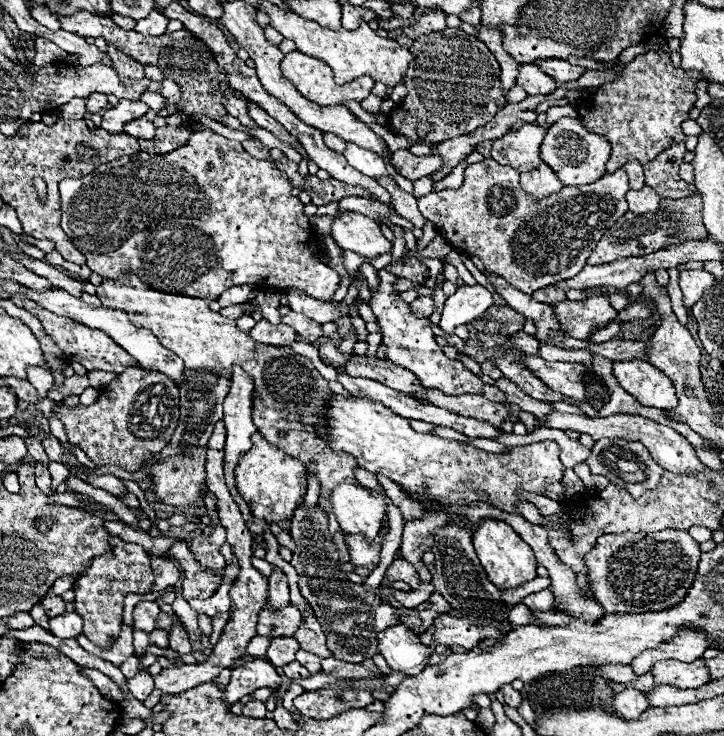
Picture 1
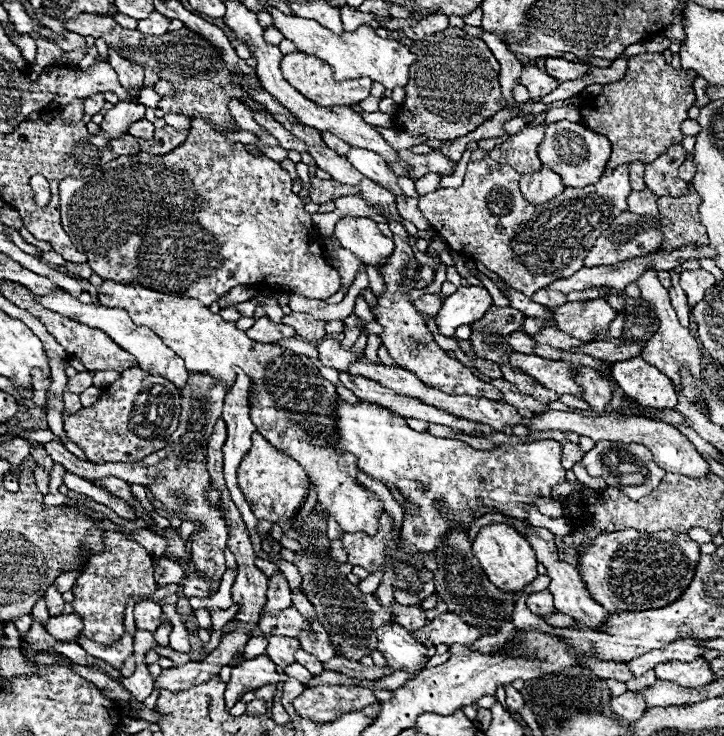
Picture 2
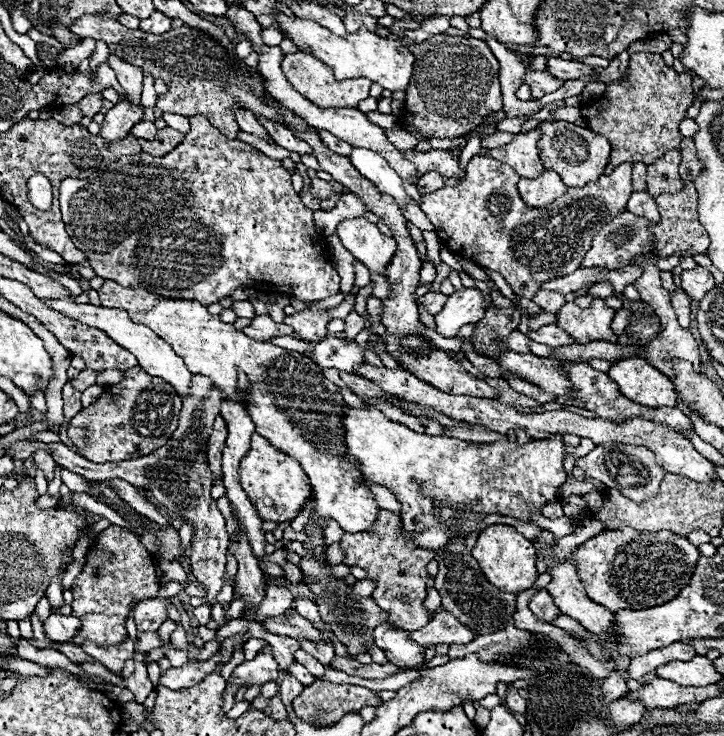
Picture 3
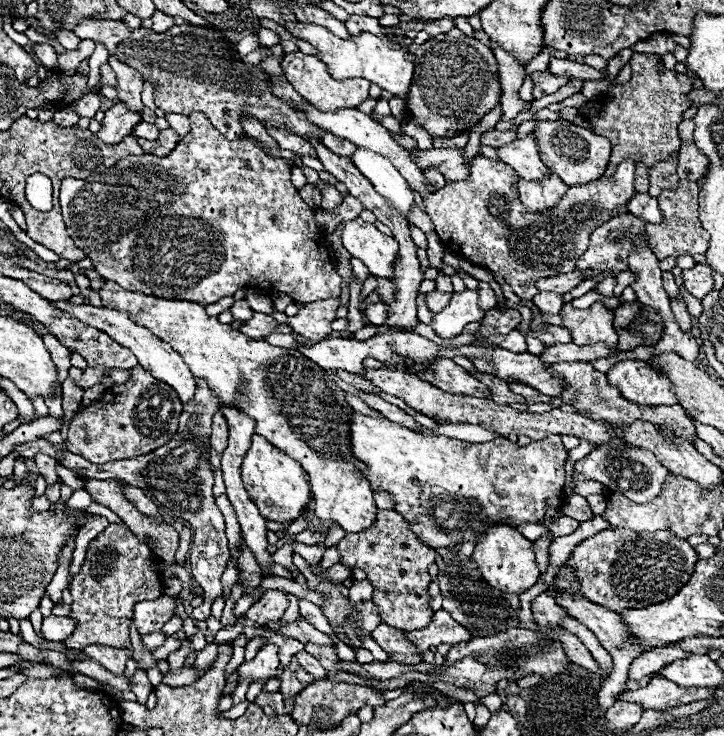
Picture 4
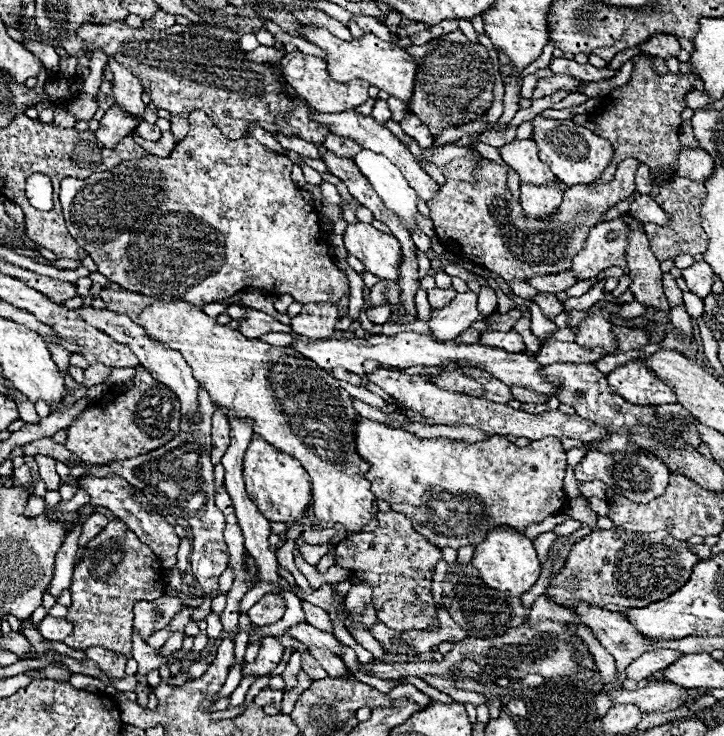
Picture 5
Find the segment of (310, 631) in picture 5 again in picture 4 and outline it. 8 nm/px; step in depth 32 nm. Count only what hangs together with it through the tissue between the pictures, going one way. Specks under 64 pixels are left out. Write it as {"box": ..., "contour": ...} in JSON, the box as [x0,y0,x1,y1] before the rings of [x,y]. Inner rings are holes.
{"box":[268,618,334,646],"contour":[[[304,618],[300,620],[294,620],[292,624],[286,624],[286,626],[280,626],[280,620],[268,624],[268,628],[276,628],[278,634],[282,636],[288,636],[288,638],[296,638],[300,642],[312,642],[312,644],[328,644],[328,646],[334,646],[332,638],[322,634],[320,630],[316,630],[310,622],[306,622]]]}

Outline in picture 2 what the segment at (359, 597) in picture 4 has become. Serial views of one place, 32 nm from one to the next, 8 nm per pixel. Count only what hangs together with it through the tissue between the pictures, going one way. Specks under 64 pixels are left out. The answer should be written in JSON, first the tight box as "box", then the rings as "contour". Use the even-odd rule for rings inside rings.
{"box":[358,568,384,594],"contour":[[[378,568],[374,574],[370,574],[366,580],[362,580],[358,588],[360,588],[364,594],[376,592],[376,588],[378,588],[378,584],[380,584],[380,578],[382,578],[382,574],[384,574],[384,568]]]}

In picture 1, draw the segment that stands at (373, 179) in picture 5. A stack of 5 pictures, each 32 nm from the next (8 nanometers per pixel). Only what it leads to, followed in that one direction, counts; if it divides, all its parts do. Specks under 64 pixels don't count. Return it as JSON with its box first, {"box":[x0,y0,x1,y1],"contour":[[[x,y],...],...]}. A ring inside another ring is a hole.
{"box":[344,142,388,178],"contour":[[[346,142],[346,150],[344,150],[344,156],[348,160],[348,164],[352,168],[356,168],[358,172],[370,176],[370,178],[378,178],[378,176],[384,176],[388,174],[388,168],[386,168],[386,162],[380,154],[368,150],[368,148],[360,148],[352,142]]]}

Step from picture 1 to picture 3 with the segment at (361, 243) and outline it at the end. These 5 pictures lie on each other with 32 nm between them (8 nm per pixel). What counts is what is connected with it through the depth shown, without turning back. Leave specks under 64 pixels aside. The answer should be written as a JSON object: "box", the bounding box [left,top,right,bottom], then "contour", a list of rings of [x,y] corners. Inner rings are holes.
{"box":[336,218,396,274],"contour":[[[346,218],[338,224],[336,234],[342,246],[350,250],[356,260],[366,264],[376,274],[386,272],[386,266],[396,252],[396,242],[394,238],[380,234],[374,222],[364,218]]]}

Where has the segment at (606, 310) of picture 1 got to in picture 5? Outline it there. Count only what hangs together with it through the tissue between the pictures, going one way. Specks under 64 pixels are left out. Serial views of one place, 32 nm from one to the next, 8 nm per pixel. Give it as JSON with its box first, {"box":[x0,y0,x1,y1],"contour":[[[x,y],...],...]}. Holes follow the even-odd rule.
{"box":[564,306,614,354],"contour":[[[592,306],[590,310],[564,310],[568,314],[568,326],[576,330],[576,344],[580,346],[602,346],[610,354],[614,354],[614,336],[610,312]]]}

